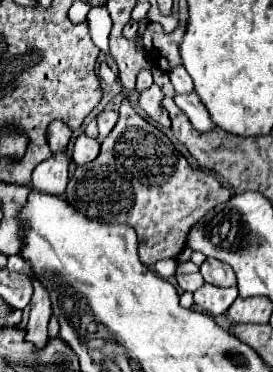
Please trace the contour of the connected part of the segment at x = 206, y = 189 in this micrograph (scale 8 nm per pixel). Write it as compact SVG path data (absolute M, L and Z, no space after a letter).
M128 96L118 114L116 126L100 144L100 154L74 170L64 198L86 218L132 226L138 234L140 262L154 266L158 260L178 258L194 224L232 194L212 174L194 170L162 130L136 114Z

